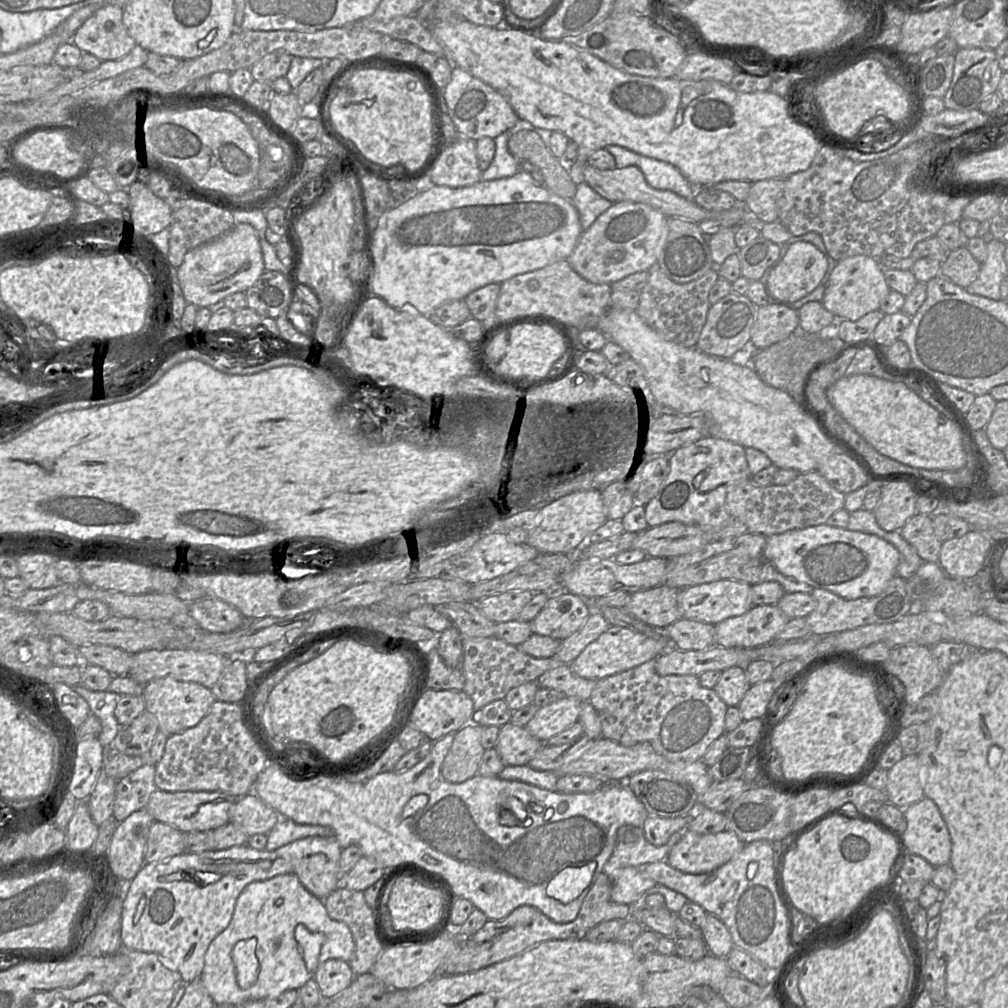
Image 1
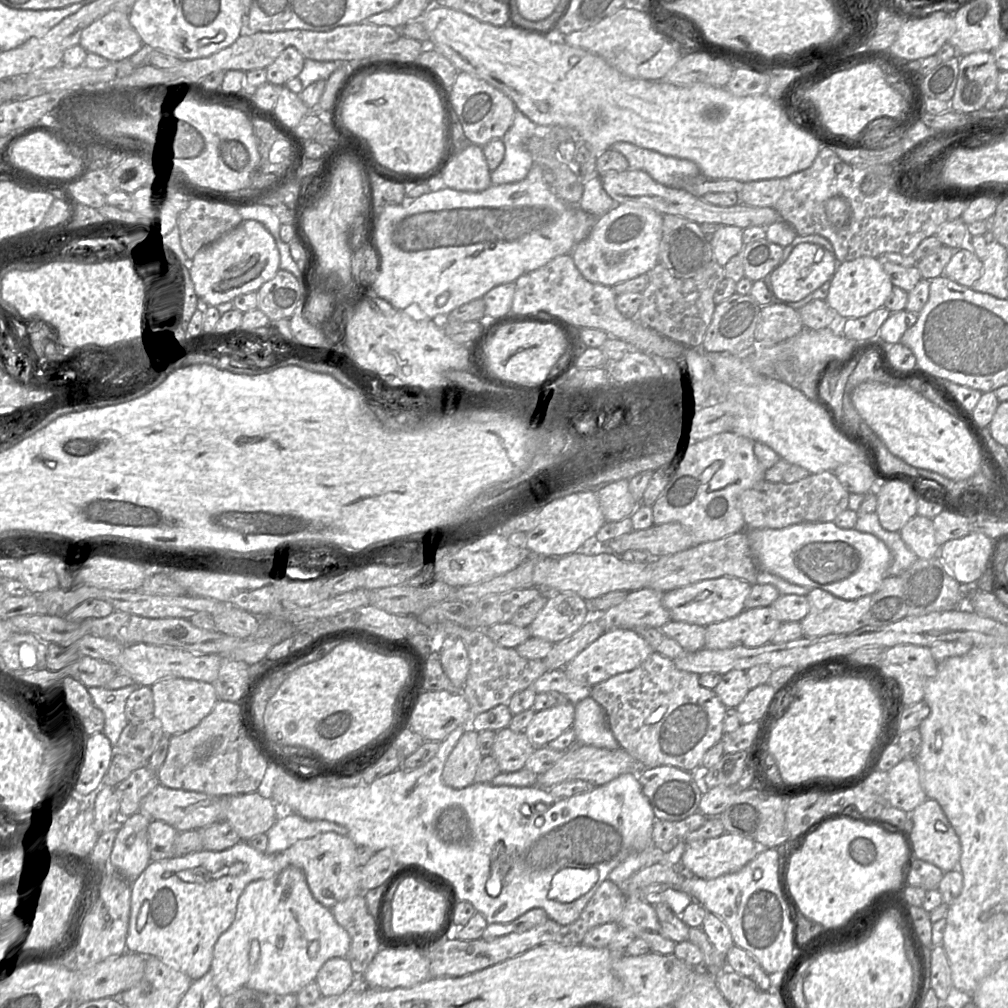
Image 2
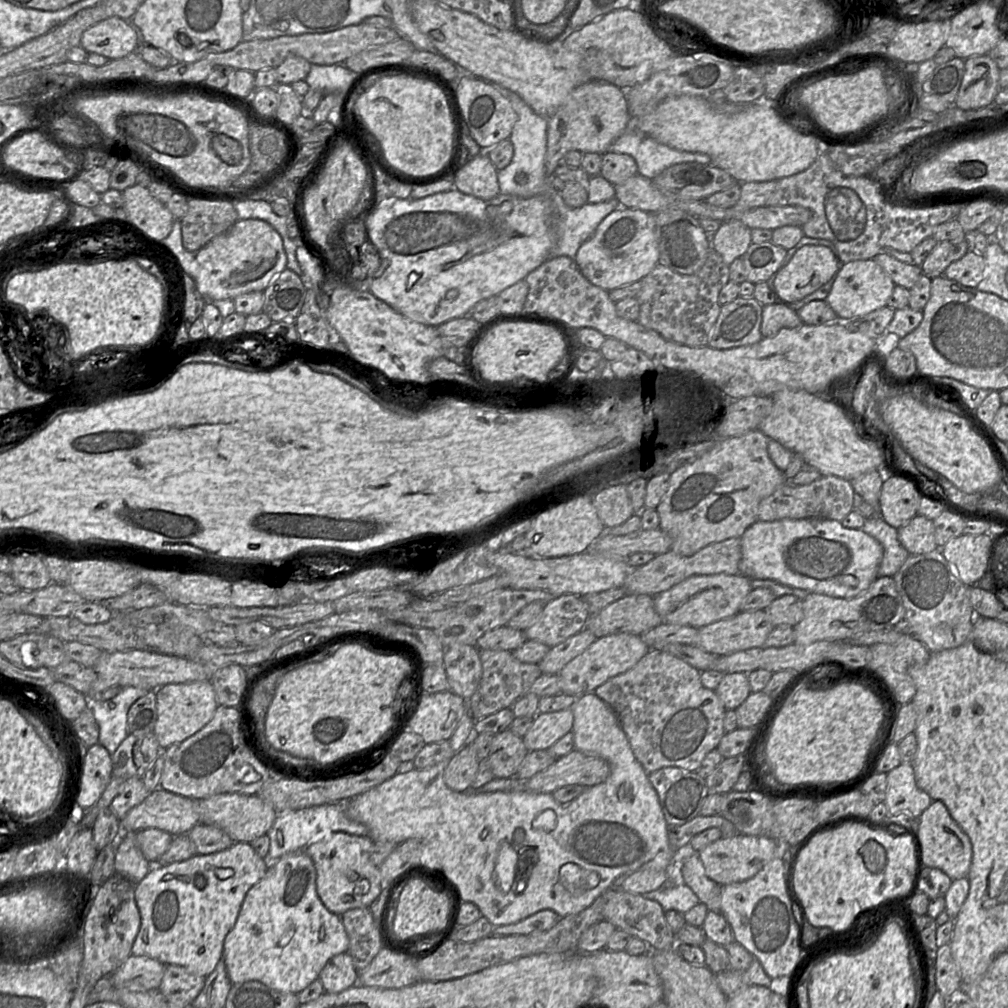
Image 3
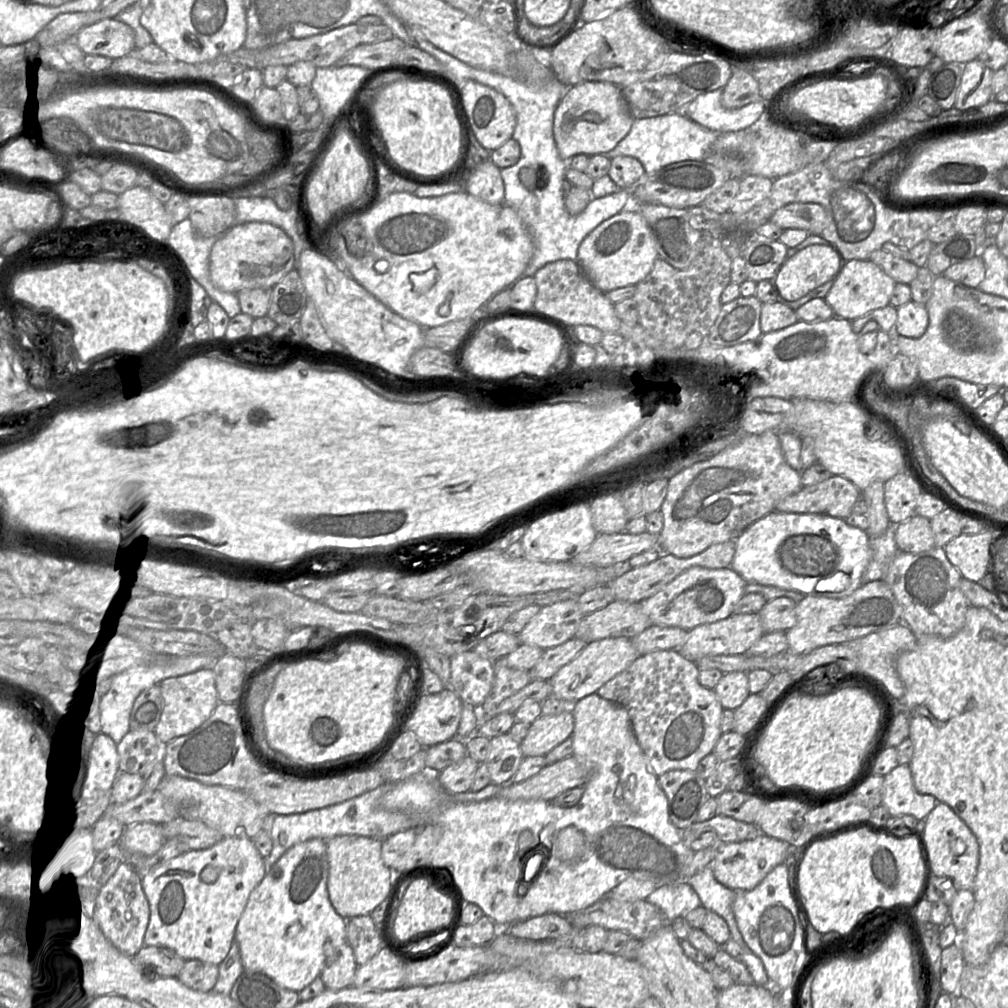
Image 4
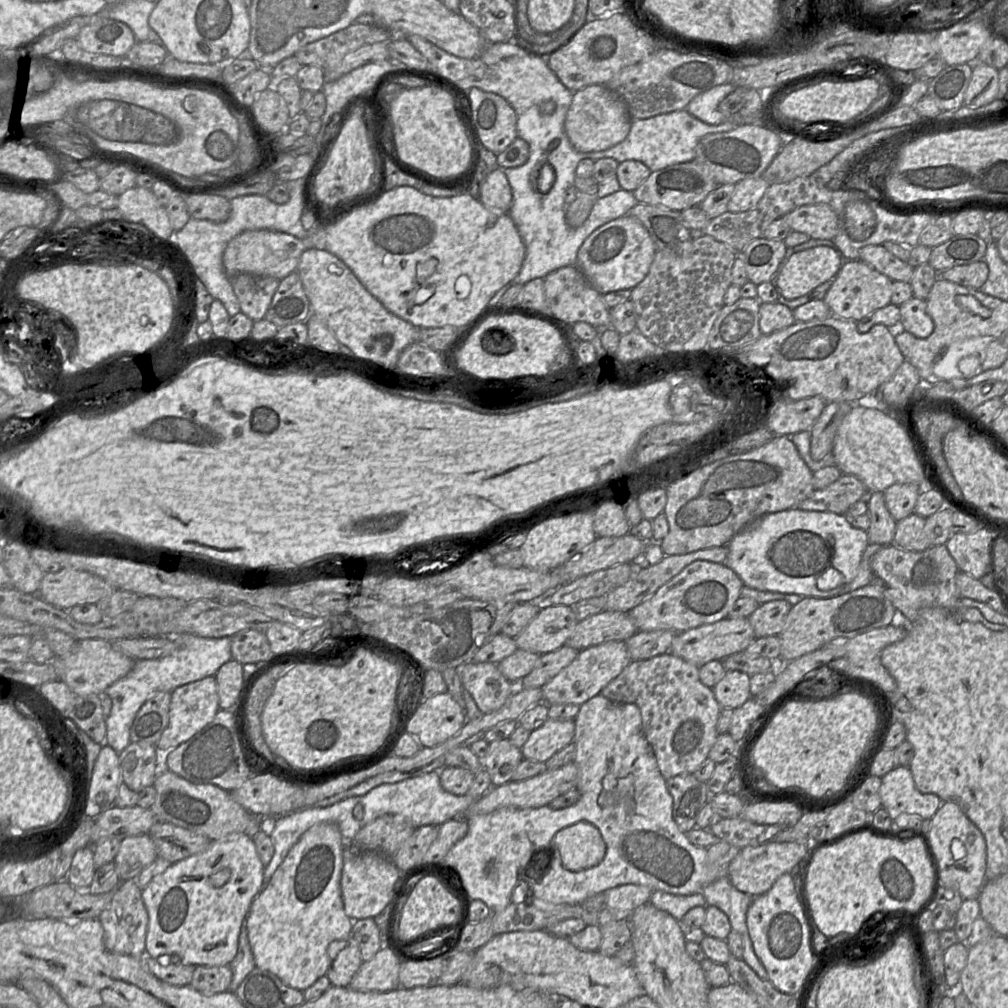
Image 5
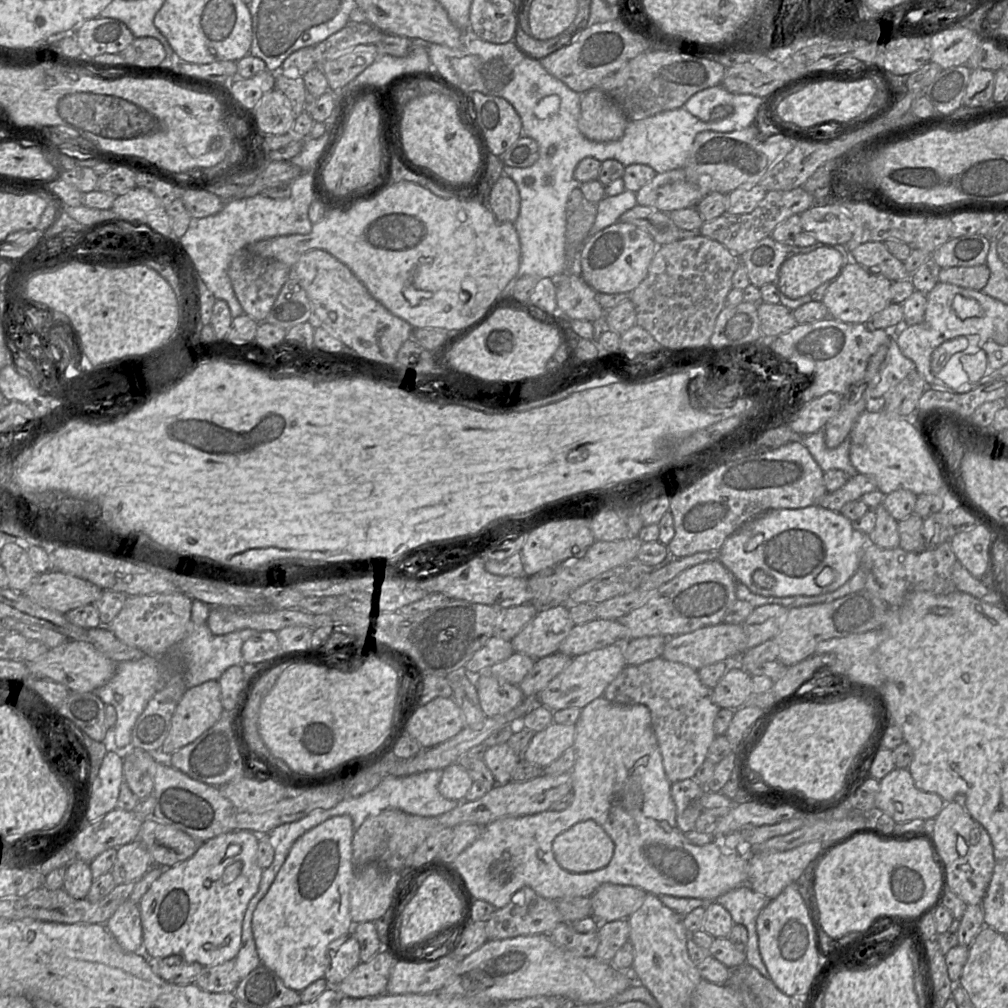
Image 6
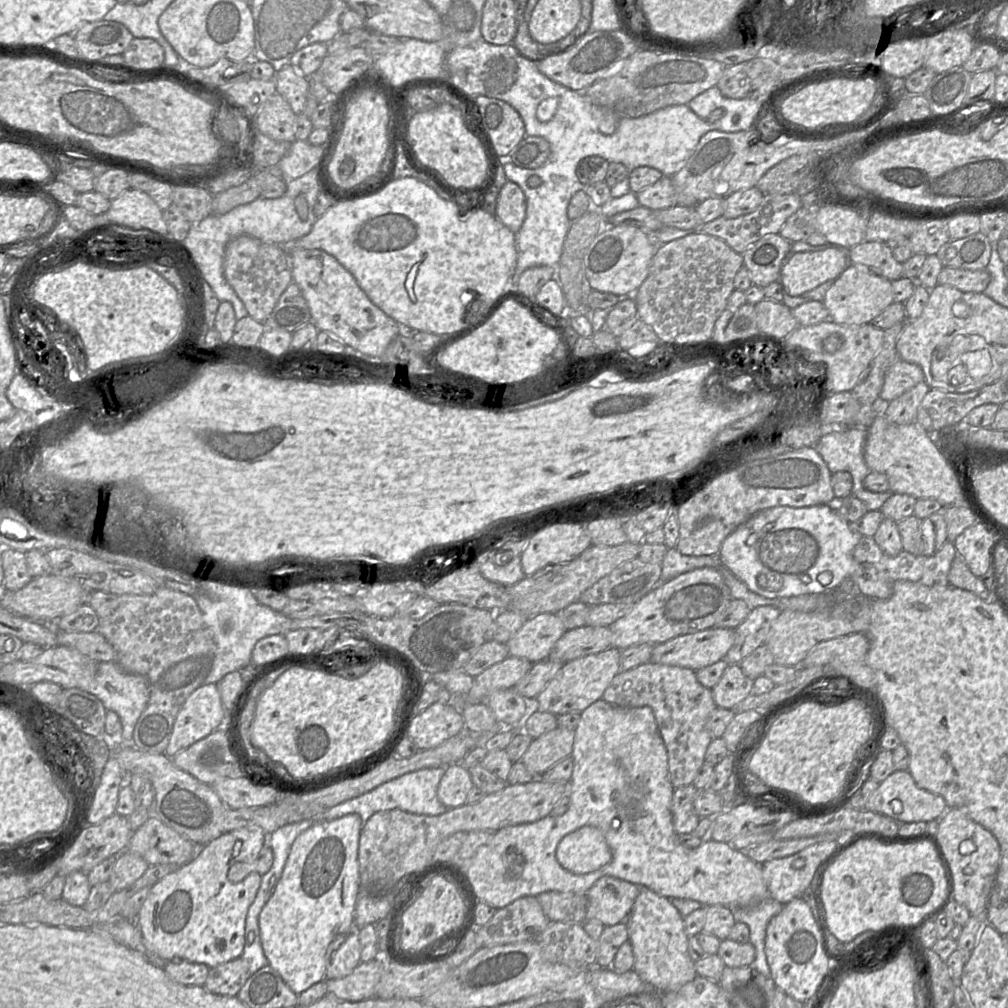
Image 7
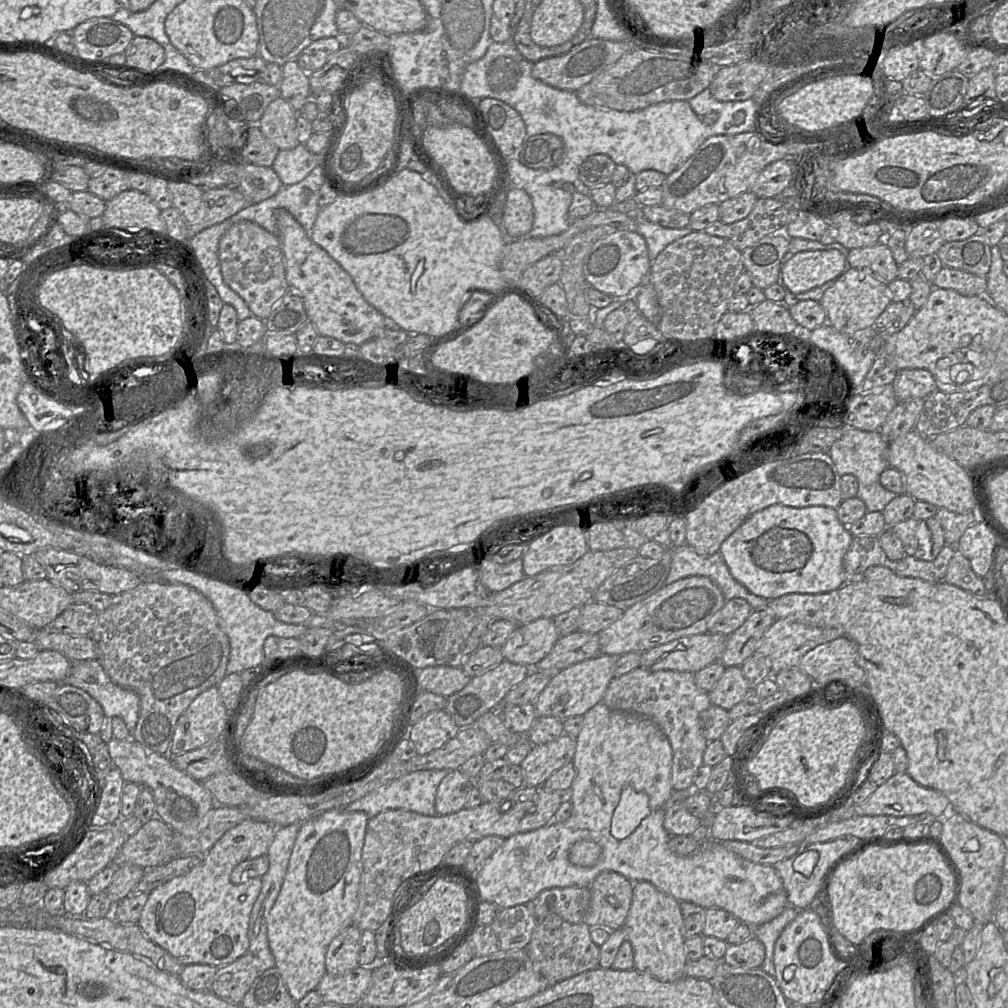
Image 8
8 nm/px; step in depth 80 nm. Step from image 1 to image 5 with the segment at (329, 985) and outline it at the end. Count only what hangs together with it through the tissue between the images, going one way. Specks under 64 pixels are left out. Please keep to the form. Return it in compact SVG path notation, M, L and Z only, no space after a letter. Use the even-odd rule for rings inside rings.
M335 940L327 949L328 957L331 959L325 976L330 985L345 988L363 963L358 944L355 940Z

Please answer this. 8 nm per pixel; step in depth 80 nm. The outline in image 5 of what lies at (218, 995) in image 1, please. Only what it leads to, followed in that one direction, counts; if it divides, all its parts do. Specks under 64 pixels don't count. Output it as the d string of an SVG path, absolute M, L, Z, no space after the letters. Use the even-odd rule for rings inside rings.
M337 824L313 825L293 845L271 880L253 899L245 919L256 968L273 973L285 985L301 992L326 974L331 963L327 953L329 944L351 938L354 920L344 911L340 889L345 844Z

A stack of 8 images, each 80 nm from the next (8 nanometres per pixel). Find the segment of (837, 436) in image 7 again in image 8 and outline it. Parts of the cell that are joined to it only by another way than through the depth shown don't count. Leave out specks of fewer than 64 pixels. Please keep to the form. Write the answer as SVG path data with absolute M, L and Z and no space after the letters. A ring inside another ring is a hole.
M847 428L840 439L835 441L829 450L840 476L851 474L858 480L857 496L867 508L867 512L883 512L885 507L896 498L897 494L885 489L880 483L881 473L888 468L887 448L889 442L879 431L863 431Z

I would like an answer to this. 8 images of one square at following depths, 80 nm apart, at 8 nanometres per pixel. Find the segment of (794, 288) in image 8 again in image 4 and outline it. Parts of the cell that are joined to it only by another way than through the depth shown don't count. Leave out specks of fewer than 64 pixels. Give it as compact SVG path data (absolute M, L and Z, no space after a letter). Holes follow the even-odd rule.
M810 245L784 261L777 270L775 289L785 300L796 301L830 281L840 267L840 256L830 247Z

